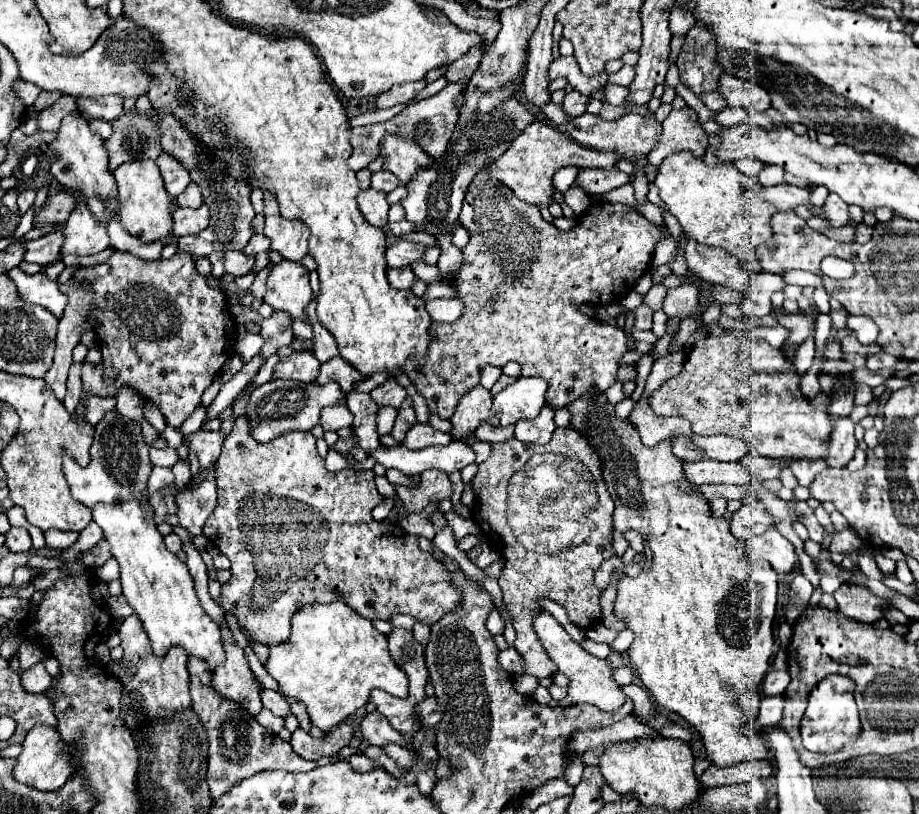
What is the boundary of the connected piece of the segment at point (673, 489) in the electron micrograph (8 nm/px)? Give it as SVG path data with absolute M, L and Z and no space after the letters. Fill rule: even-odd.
M586 393L582 395L580 399L574 399L570 405L568 405L568 411L570 411L570 425L574 431L578 431L584 439L588 439L590 447L594 447L594 451L602 457L602 477L604 477L604 483L608 487L608 491L612 493L612 501L616 505L614 513L612 513L612 521L614 521L614 541L612 541L612 547L614 547L614 553L618 557L624 555L624 551L628 549L628 539L624 537L624 531L626 529L636 529L642 539L644 539L644 545L650 547L652 551L652 567L642 571L638 577L628 577L628 575L620 575L616 579L616 589L618 589L618 595L616 595L616 601L614 601L614 613L616 617L620 619L626 619L626 627L634 631L634 641L630 645L630 651L628 651L628 659L630 659L630 665L638 671L638 677L642 679L642 685L654 695L654 699L668 711L674 711L678 715L682 715L688 723L692 723L698 733L702 735L704 739L704 747L706 747L706 753L708 753L708 759L718 765L718 767L728 767L728 765L736 765L740 761L760 761L760 759L766 759L768 757L768 747L764 745L762 739L748 739L746 735L740 733L740 727L744 723L752 725L754 727L754 719L758 717L758 711L760 711L760 699L762 699L762 681L766 677L766 673L770 671L770 659L772 659L772 647L774 647L774 639L772 639L772 623L774 623L774 609L776 609L776 591L778 591L778 579L776 579L776 573L768 567L768 569L752 569L752 563L748 563L746 559L746 551L744 551L744 541L736 539L732 533L730 533L730 523L728 523L728 517L714 517L712 511L710 511L710 503L708 499L696 491L696 485L690 483L686 477L684 477L684 467L682 467L682 461L672 453L672 441L674 437L670 439L664 439L660 441L660 445L654 445L654 447L644 447L644 443L640 441L640 435L638 435L638 429L636 425L632 425L628 419L618 419L616 417L616 411L614 411L614 405L606 399L606 393ZM724 683L730 683L732 685L732 693L724 691Z

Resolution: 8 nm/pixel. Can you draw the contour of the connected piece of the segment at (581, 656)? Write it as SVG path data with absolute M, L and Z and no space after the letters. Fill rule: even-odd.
M542 611L540 615L534 617L534 629L536 629L538 639L542 641L546 653L558 665L558 671L568 675L572 681L572 691L568 691L568 695L560 701L560 705L568 707L568 705L576 705L576 703L590 703L596 709L610 711L610 713L624 705L626 695L622 693L620 685L614 681L612 665L606 659L598 659L598 657L590 655L588 651L584 651L578 643L572 641L572 637L564 631L564 627L546 611Z

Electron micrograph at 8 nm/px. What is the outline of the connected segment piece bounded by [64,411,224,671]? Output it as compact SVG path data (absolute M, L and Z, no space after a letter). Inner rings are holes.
M108 411L104 419L94 427L94 441L90 447L90 463L86 467L80 467L72 455L64 453L64 477L70 485L70 495L80 501L82 505L92 509L92 521L98 523L104 531L104 539L110 543L110 553L116 557L120 565L120 581L122 581L122 593L140 617L152 649L156 655L164 655L170 645L180 645L186 649L186 653L200 657L208 661L210 671L214 671L216 665L224 661L224 649L222 649L222 637L218 623L208 617L200 605L200 599L194 589L194 581L188 573L186 563L182 563L174 553L170 553L164 547L164 535L158 531L154 523L154 507L144 497L148 477L152 473L152 461L148 457L150 445L144 441L140 423L132 419L124 419L118 415L118 411Z

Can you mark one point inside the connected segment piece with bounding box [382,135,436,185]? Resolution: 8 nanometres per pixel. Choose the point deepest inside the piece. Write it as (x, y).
(404, 158)

